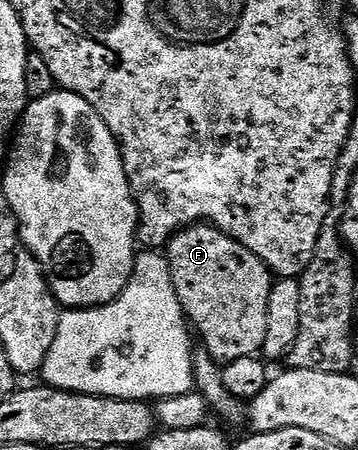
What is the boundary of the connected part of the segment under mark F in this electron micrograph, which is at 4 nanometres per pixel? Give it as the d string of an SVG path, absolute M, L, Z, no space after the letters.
M196 224L178 231L166 247L165 254L171 263L173 288L198 341L199 338L203 341L200 342L202 349L208 350L220 364L258 355L265 344L265 328L269 324L269 292L273 281L266 264L253 256L249 248L210 224Z

